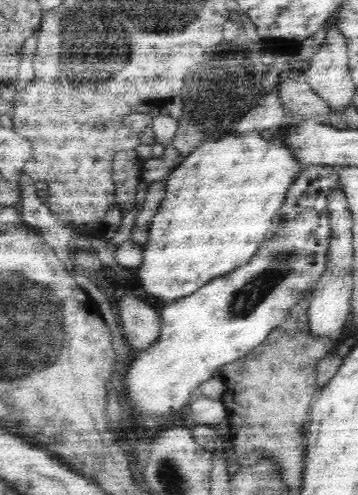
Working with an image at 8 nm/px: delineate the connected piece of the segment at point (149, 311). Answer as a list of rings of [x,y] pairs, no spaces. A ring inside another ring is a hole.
[[[125,293],[117,303],[121,330],[129,346],[142,350],[155,343],[160,333],[160,315],[143,297]]]

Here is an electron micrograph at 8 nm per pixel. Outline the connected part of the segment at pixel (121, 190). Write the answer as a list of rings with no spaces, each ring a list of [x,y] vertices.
[[[135,149],[118,151],[113,158],[112,179],[115,185],[115,204],[120,207],[123,215],[128,214],[136,202],[138,185],[142,182],[142,163],[144,159],[137,155]]]

